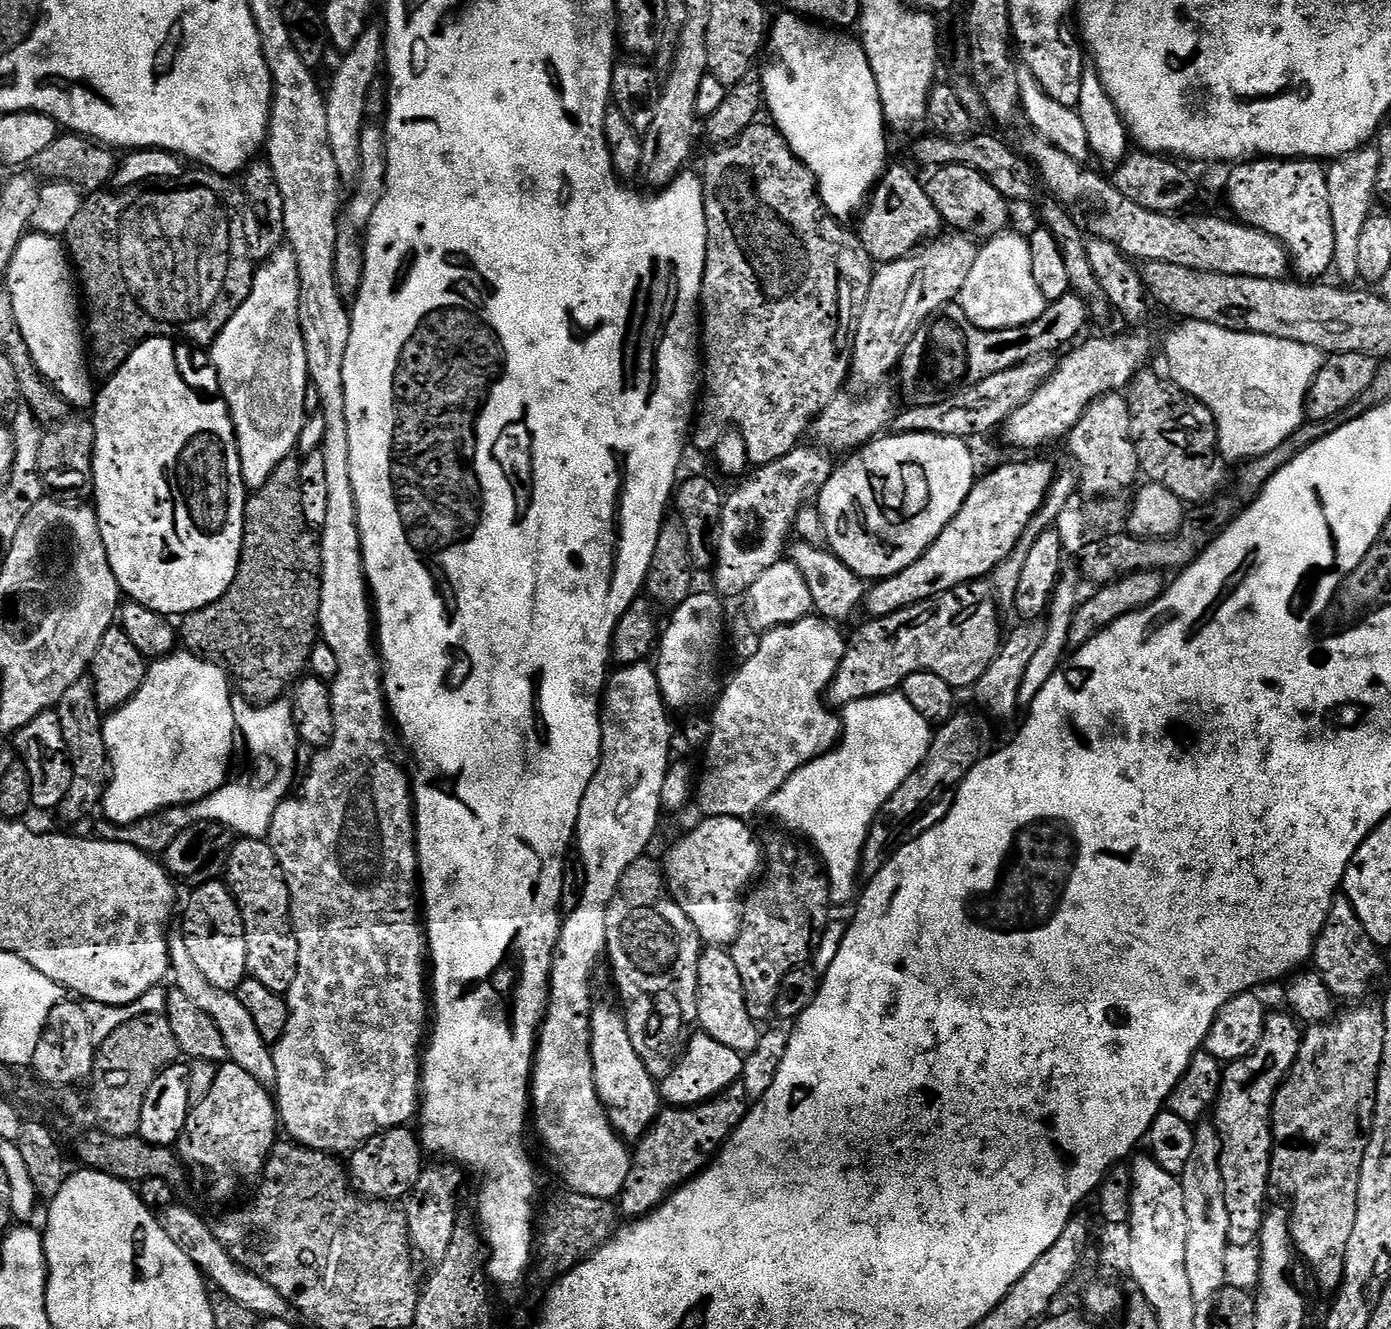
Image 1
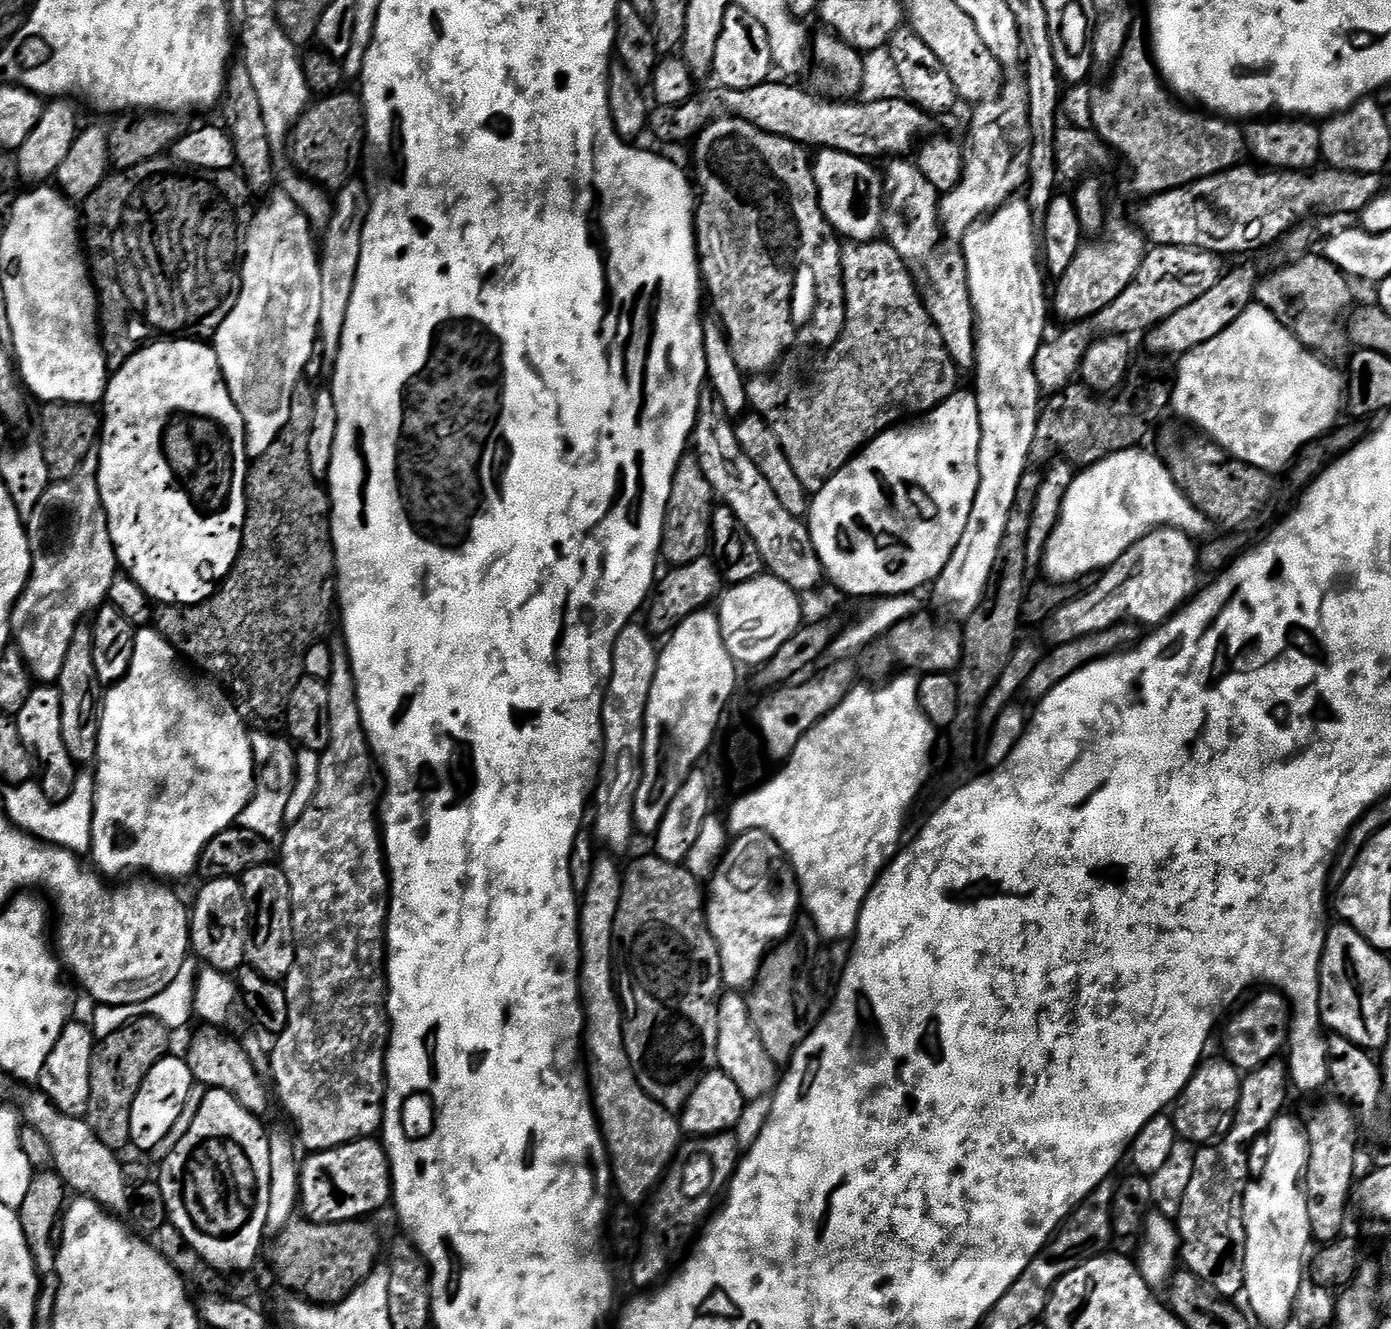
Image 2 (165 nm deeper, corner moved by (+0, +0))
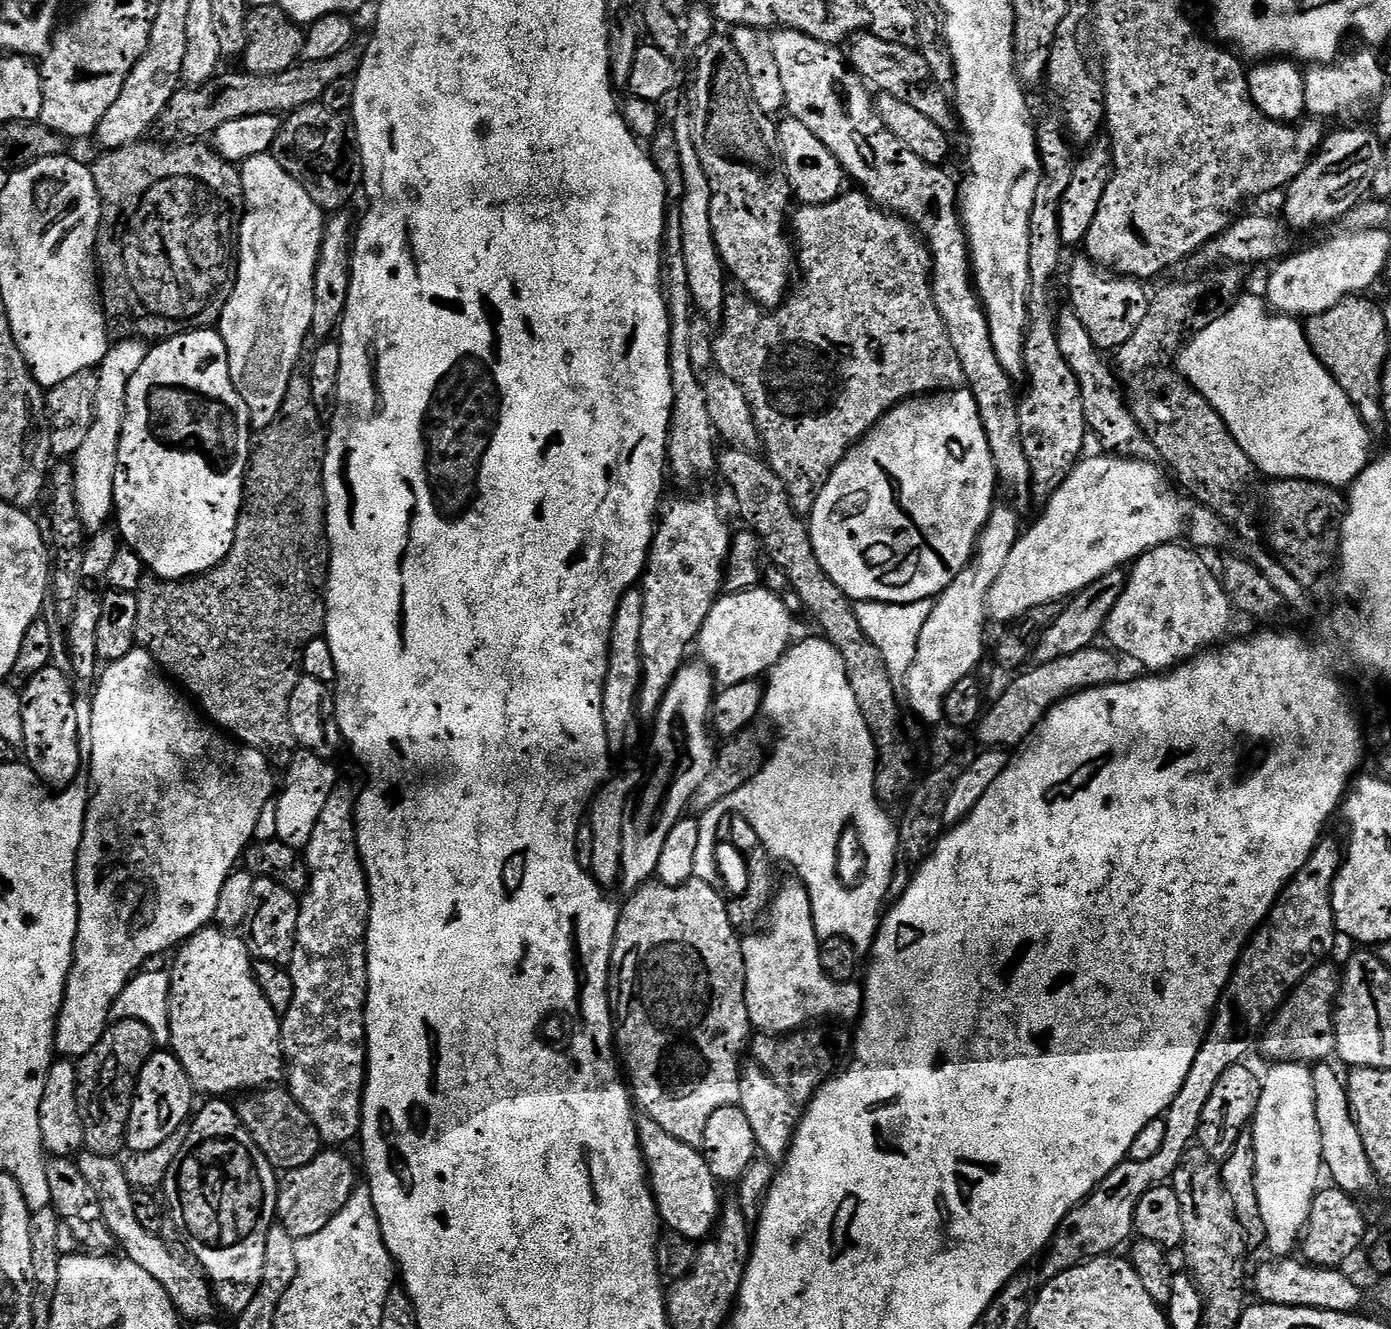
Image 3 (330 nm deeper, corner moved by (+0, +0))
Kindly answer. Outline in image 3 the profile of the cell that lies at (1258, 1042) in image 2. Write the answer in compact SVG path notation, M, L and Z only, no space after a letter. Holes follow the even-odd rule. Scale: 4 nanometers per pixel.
M1321 962L1292 989L1278 1011L1267 1021L1264 1033L1258 1036L1260 1052L1268 1062L1296 1062L1307 1052L1313 1052L1317 1061L1324 1062L1333 1055L1334 1048L1330 1041L1333 1039L1334 1001L1342 987L1342 976L1334 965Z

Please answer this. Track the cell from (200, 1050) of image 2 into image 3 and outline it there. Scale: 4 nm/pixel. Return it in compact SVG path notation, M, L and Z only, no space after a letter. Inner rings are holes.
M272 1086L267 1090L256 1090L241 1104L238 1104L240 1122L244 1129L251 1134L258 1150L272 1164L273 1168L289 1172L298 1166L306 1166L322 1151L322 1141L314 1122L298 1106L292 1093L280 1086Z

